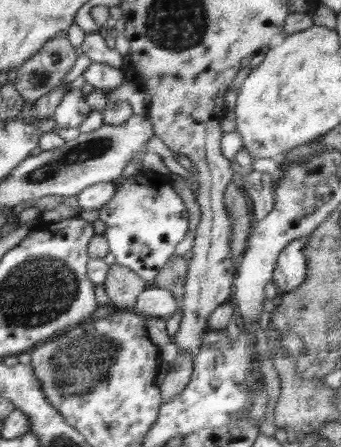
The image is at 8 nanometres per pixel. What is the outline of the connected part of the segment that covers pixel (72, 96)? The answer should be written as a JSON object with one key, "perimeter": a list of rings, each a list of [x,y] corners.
{"perimeter":[[[71,89],[56,111],[56,120],[65,128],[80,128],[94,108],[81,89]]]}

